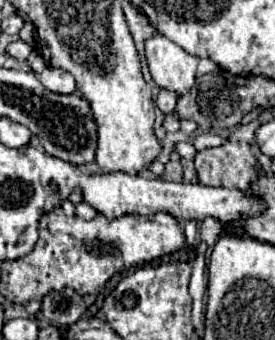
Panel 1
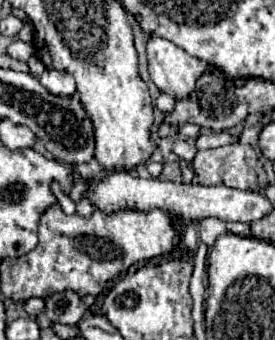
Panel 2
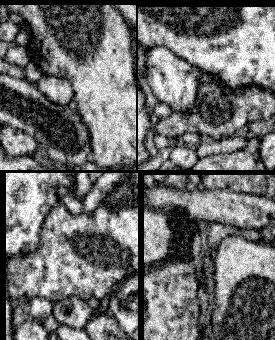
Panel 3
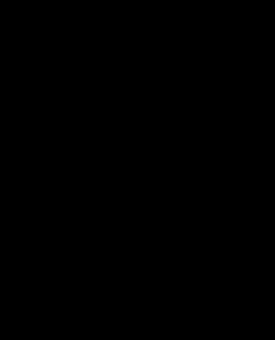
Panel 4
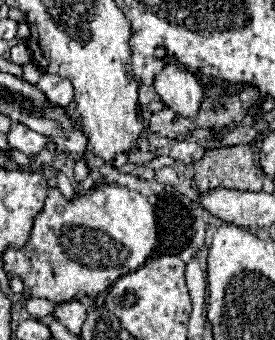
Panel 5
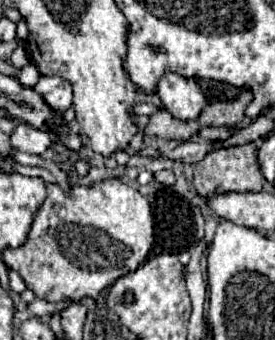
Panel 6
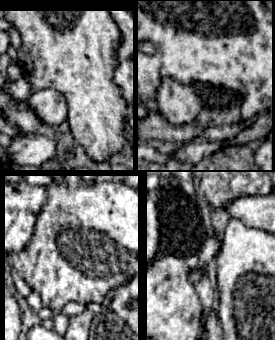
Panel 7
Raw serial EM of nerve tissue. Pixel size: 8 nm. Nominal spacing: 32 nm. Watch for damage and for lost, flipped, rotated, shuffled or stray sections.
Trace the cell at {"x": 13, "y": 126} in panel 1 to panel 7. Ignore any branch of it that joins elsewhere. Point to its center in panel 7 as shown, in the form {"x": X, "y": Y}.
{"x": 33, "y": 151}

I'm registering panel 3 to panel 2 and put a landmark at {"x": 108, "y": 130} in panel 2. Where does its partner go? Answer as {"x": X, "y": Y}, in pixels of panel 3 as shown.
{"x": 106, "y": 135}

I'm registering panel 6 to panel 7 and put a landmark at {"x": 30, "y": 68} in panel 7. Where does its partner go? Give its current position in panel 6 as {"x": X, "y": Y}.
{"x": 35, "y": 57}

